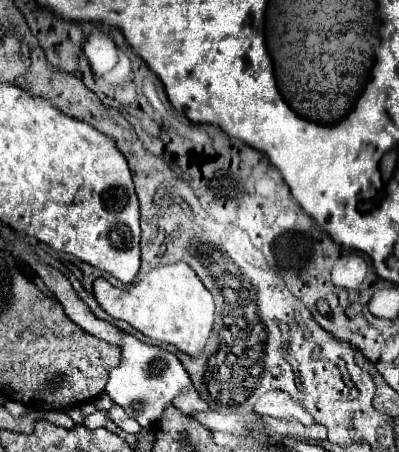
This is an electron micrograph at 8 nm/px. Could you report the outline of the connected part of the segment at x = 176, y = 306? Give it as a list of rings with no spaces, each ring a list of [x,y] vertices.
[[[186,262],[156,266],[136,284],[114,288],[108,280],[96,278],[94,296],[98,304],[118,320],[126,320],[144,336],[176,346],[178,350],[198,356],[206,346],[214,322],[214,300],[196,272]]]

